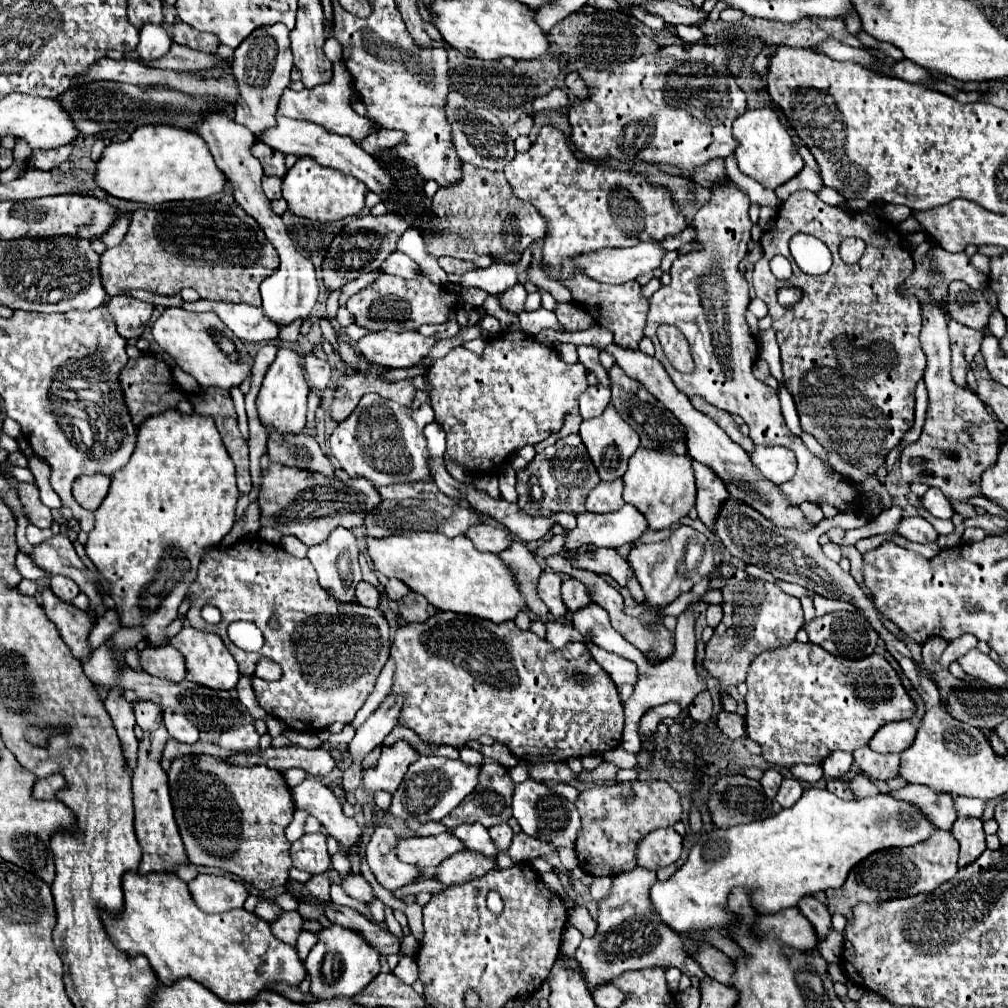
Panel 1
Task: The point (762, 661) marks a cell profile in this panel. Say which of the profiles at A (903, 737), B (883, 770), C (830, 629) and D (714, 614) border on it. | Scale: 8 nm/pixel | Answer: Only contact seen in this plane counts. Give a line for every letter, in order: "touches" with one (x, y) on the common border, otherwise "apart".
A: touches (885, 724)
B: touches (858, 747)
C: touches (837, 654)
D: apart

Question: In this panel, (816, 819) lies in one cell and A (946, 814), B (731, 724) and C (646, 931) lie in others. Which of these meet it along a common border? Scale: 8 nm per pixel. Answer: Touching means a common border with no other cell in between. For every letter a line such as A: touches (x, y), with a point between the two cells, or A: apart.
A: touches (915, 807)
B: apart
C: touches (658, 914)

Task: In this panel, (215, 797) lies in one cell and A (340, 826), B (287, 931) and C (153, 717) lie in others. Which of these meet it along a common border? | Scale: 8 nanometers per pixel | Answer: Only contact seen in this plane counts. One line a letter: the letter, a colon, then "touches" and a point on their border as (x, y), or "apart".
A: touches (292, 799)
B: apart
C: touches (175, 820)

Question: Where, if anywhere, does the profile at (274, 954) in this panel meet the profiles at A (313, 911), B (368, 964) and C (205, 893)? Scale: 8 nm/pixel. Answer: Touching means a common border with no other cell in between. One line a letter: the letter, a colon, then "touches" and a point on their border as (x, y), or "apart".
A: apart
B: touches (305, 968)
C: touches (204, 910)

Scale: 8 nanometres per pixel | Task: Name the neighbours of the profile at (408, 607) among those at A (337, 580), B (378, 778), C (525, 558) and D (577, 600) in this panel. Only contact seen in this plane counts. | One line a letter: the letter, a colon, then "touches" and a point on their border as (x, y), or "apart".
A: apart
B: apart
C: apart
D: apart

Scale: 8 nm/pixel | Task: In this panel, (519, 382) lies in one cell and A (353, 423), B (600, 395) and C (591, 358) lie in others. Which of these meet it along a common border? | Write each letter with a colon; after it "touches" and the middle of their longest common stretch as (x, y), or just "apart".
A: touches (432, 410)
B: touches (580, 395)
C: touches (583, 364)

